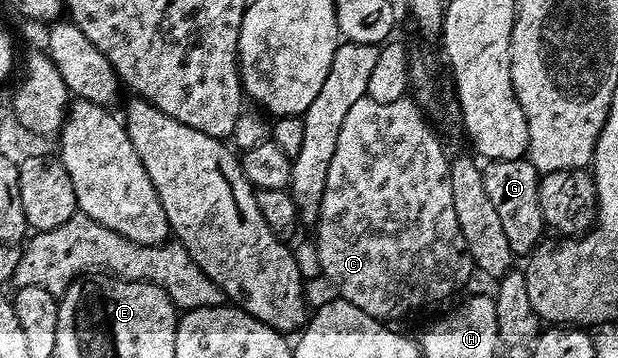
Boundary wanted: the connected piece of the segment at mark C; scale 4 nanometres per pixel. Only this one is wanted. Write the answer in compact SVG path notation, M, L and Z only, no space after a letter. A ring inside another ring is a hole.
M367 97L354 101L350 113L346 113L346 121L342 121L342 129L338 133L338 146L334 149L334 158L330 161L330 173L326 173L326 189L322 193L320 215L314 224L314 242L318 249L320 270L334 284L339 298L350 301L350 305L358 305L362 313L377 321L400 319L407 311L416 311L427 303L440 303L443 299L450 298L471 275L474 275L472 258L458 229L458 216L454 214L454 193L448 176L450 159L449 156L444 156L444 147L440 144L439 137L432 132L432 128L433 124L421 111L415 98L405 97L385 103Z

